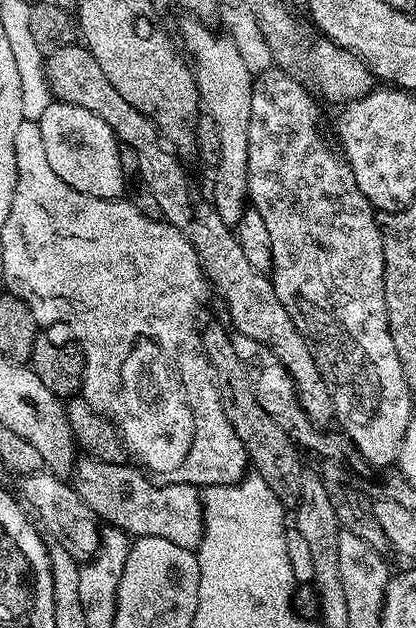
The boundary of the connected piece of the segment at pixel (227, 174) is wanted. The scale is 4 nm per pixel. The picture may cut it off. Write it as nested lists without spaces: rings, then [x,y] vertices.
[[[184,18],[180,24],[180,36],[188,47],[187,55],[194,65],[203,111],[210,118],[214,118],[214,126],[218,126],[218,139],[222,146],[218,153],[218,166],[211,173],[210,202],[218,210],[222,222],[235,226],[240,223],[249,203],[250,94],[254,74],[246,68],[246,63],[242,62],[238,47],[231,38],[224,34],[219,36],[210,29],[212,28],[201,20]]]

